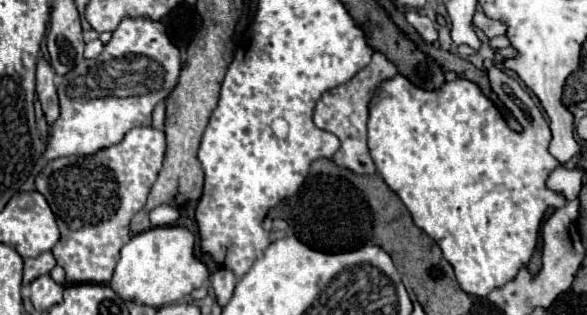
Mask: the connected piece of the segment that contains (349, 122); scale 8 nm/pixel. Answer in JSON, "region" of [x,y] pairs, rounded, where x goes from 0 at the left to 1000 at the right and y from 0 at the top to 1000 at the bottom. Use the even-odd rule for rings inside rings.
{"region":[[[646,162],[635,168],[635,187],[632,200],[615,219],[605,244],[598,244],[591,263],[584,270],[574,270],[560,289],[554,289],[547,302],[547,314],[540,321],[537,333],[537,352],[533,352],[533,390],[550,410],[550,416],[560,416],[567,429],[578,435],[581,448],[581,467],[578,479],[567,492],[567,511],[581,530],[591,530],[605,549],[615,549],[615,556],[632,556],[639,549],[639,517],[629,492],[629,473],[625,473],[625,327],[632,314],[632,295],[635,283],[652,257],[652,251],[663,251],[676,232],[676,213]]]}

